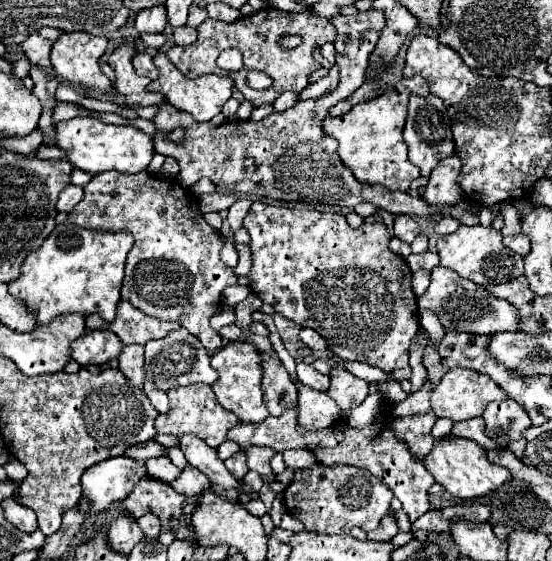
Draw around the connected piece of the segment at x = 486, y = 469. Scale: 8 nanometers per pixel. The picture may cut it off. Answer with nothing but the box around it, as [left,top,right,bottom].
[425,438,511,500]

